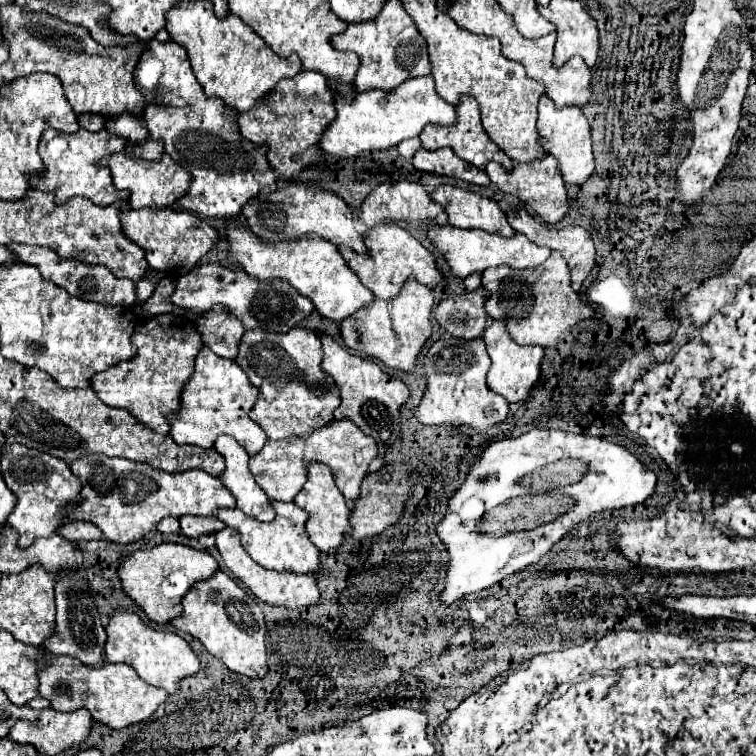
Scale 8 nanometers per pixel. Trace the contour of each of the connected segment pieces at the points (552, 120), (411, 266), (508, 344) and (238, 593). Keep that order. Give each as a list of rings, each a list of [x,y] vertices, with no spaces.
[[[541,97],[537,129],[541,135],[541,145],[561,163],[561,173],[567,185],[583,185],[595,171],[595,157],[591,147],[589,123],[579,107],[557,109],[549,97]]]
[[[377,225],[375,229],[369,229],[369,233],[363,233],[365,247],[369,251],[369,257],[359,255],[347,247],[339,247],[341,255],[345,257],[351,271],[359,277],[359,281],[373,291],[377,299],[393,299],[397,297],[397,291],[401,291],[401,285],[407,279],[417,279],[419,283],[435,289],[445,283],[445,277],[441,269],[437,267],[437,261],[429,249],[425,249],[409,231],[405,231],[399,225]]]
[[[493,321],[493,325],[485,329],[483,339],[487,343],[487,351],[489,351],[489,357],[493,361],[493,365],[489,369],[489,375],[487,375],[489,389],[503,395],[509,403],[527,401],[535,383],[539,381],[539,367],[541,367],[541,359],[543,359],[543,347],[515,345],[515,341],[511,339],[505,325],[501,325],[501,321]]]
[[[217,571],[211,579],[199,581],[183,599],[185,615],[171,621],[179,631],[199,639],[205,649],[221,659],[231,671],[247,677],[267,675],[267,649],[265,649],[265,619],[255,603],[229,575]]]

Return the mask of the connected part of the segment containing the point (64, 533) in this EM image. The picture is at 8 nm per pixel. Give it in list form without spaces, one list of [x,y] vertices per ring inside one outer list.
[[[71,521],[71,523],[65,523],[63,527],[59,527],[57,531],[61,537],[69,539],[69,541],[91,541],[91,539],[103,539],[103,533],[97,525],[93,523],[87,523],[87,521]]]

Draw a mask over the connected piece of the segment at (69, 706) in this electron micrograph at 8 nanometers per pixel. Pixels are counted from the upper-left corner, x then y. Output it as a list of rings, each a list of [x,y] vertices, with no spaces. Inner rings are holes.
[[[51,655],[39,677],[39,695],[51,701],[55,711],[77,711],[87,709],[95,721],[107,725],[109,729],[123,729],[145,721],[155,713],[155,709],[169,697],[165,689],[145,683],[133,667],[125,663],[105,663],[101,669],[81,665],[77,659],[67,655]]]

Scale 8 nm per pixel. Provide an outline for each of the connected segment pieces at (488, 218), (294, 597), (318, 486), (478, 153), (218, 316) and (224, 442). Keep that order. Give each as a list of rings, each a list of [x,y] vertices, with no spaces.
[[[439,185],[431,193],[431,197],[445,209],[453,227],[481,229],[487,233],[497,233],[501,237],[515,235],[515,231],[505,219],[505,213],[493,199],[481,197],[465,189],[457,189],[453,185]]]
[[[223,529],[215,533],[215,541],[217,541],[217,549],[225,561],[225,565],[231,569],[231,573],[263,603],[269,605],[283,605],[287,609],[307,609],[315,603],[321,601],[321,591],[317,587],[317,581],[313,575],[295,575],[289,571],[269,571],[263,569],[261,565],[257,565],[253,559],[247,557],[247,551],[241,547],[239,543],[239,533],[235,529]]]
[[[317,463],[317,465],[309,465],[309,475],[307,475],[307,483],[305,487],[297,493],[297,497],[293,499],[295,505],[299,505],[301,509],[305,509],[309,513],[309,521],[307,521],[307,533],[311,537],[311,541],[317,545],[317,549],[321,549],[323,553],[331,555],[335,553],[345,535],[351,533],[351,523],[349,523],[349,515],[351,515],[351,505],[345,501],[345,497],[341,495],[341,491],[337,489],[335,481],[333,481],[333,473],[327,465]]]
[[[463,97],[461,103],[457,105],[457,125],[453,127],[439,127],[439,125],[427,125],[421,135],[419,135],[423,149],[427,151],[437,151],[441,147],[449,147],[455,151],[457,157],[461,157],[463,161],[467,161],[469,165],[475,165],[477,169],[485,169],[485,165],[489,161],[497,161],[501,163],[507,173],[513,171],[513,161],[507,157],[507,153],[489,139],[489,135],[485,133],[483,125],[481,125],[481,113],[479,113],[479,103],[473,97]]]
[[[219,307],[205,313],[195,327],[199,329],[203,343],[219,357],[237,359],[237,345],[241,343],[241,337],[245,333],[241,321],[237,321],[235,317],[231,317],[229,313],[221,311]]]
[[[221,435],[215,441],[215,449],[225,457],[227,465],[219,479],[235,495],[237,507],[259,521],[273,521],[275,511],[271,507],[271,499],[263,493],[249,471],[251,457],[245,453],[245,449],[241,449],[241,445],[237,445],[237,441],[227,435]]]

